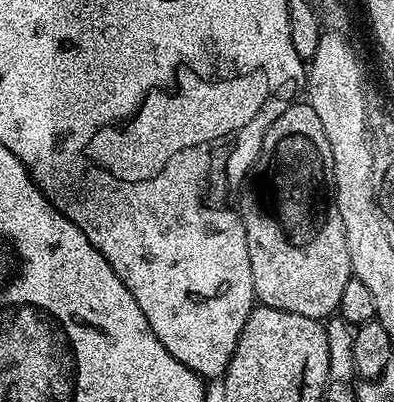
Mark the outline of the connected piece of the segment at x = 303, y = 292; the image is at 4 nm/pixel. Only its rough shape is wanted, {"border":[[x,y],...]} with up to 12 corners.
{"border":[[280,113],[236,207],[255,300],[319,321],[352,278],[332,149]]}

